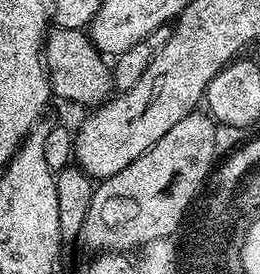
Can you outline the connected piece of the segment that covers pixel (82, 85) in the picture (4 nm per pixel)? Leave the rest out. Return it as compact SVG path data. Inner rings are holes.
M53 27L45 37L43 53L53 95L57 99L60 97L86 106L85 108L96 108L113 93L114 85L109 63L83 29Z

